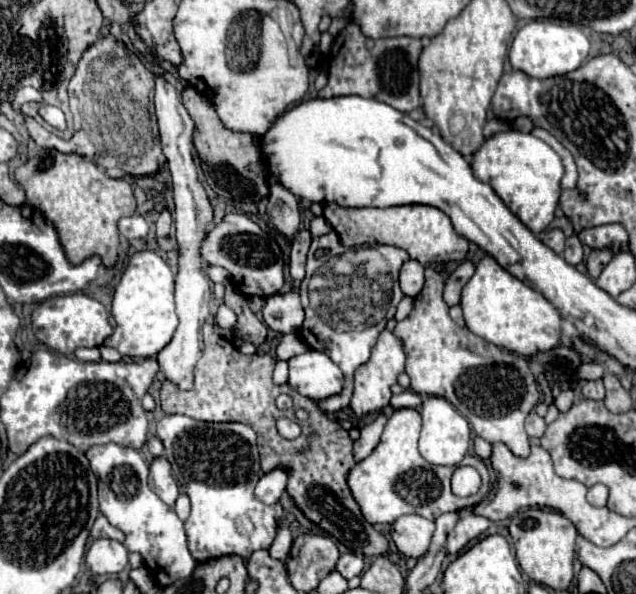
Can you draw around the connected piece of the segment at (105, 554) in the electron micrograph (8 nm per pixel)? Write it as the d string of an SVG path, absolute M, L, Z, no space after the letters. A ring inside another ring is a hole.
M99 538L89 546L85 562L93 574L105 576L105 574L121 572L129 562L127 558L129 558L129 552L125 550L125 546L121 542L109 540L109 538Z

